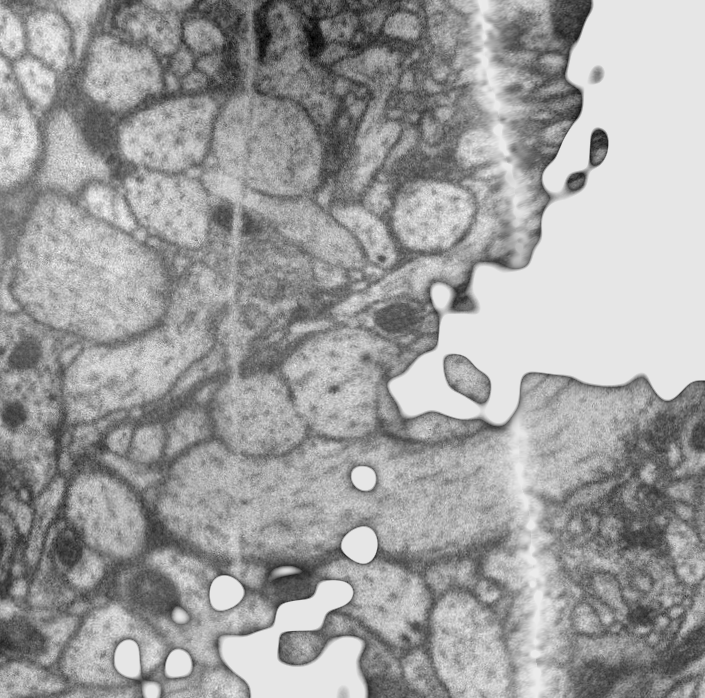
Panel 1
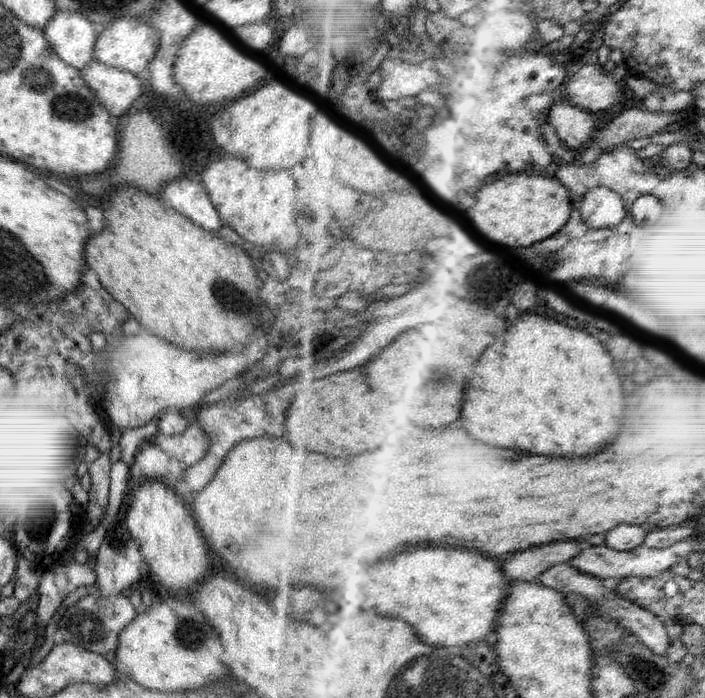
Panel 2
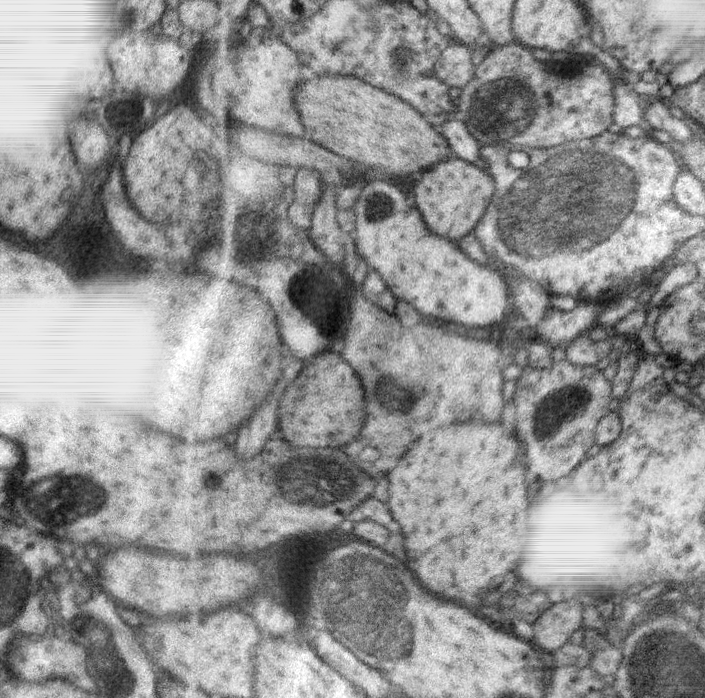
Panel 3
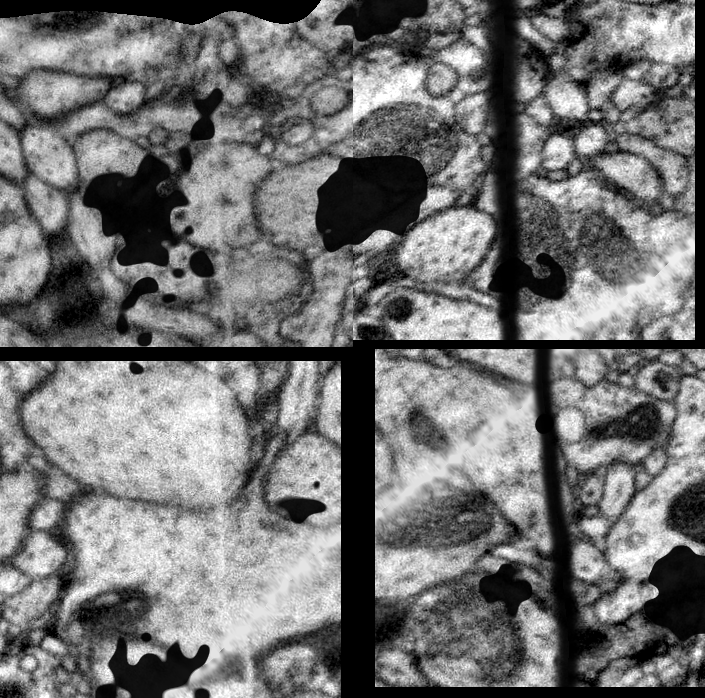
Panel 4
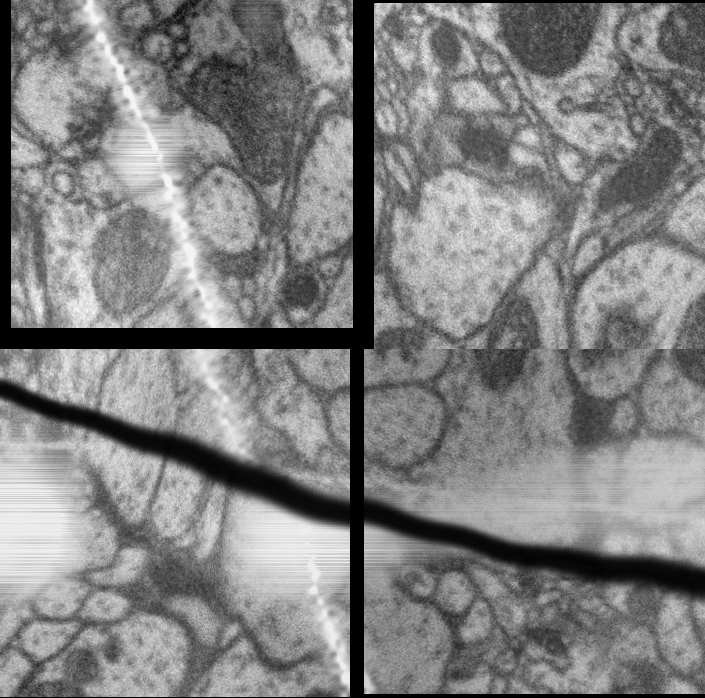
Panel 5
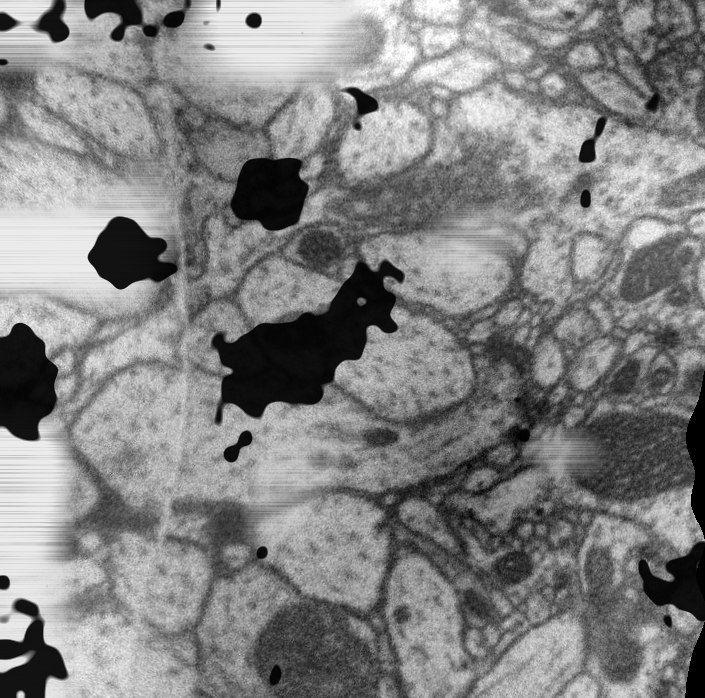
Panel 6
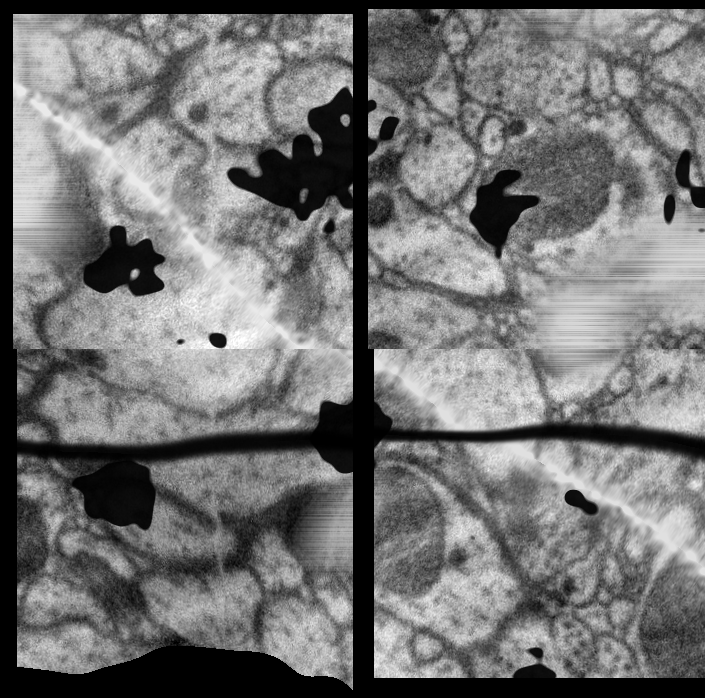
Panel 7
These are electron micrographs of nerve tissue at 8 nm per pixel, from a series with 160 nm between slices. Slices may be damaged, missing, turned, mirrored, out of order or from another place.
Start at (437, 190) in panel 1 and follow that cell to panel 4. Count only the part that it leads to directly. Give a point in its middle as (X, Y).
(448, 248)

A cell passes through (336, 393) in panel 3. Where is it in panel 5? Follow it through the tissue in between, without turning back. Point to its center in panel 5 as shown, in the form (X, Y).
(396, 422)

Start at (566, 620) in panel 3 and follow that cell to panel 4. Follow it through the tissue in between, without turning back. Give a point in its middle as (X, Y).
(625, 673)

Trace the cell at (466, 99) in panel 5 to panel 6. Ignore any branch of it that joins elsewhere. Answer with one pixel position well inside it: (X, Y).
(547, 361)

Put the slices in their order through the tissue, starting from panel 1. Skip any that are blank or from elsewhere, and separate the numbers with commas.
1, 2, 6, 5, 4, 7, 3

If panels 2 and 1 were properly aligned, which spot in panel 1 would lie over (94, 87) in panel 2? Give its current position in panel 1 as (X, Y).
(31, 96)

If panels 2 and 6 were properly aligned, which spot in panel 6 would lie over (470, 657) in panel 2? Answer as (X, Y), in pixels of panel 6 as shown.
(342, 600)

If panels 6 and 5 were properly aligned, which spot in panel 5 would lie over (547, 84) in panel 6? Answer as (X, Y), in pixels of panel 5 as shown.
(161, 61)

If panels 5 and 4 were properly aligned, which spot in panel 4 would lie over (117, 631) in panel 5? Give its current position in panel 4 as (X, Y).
(10, 206)

